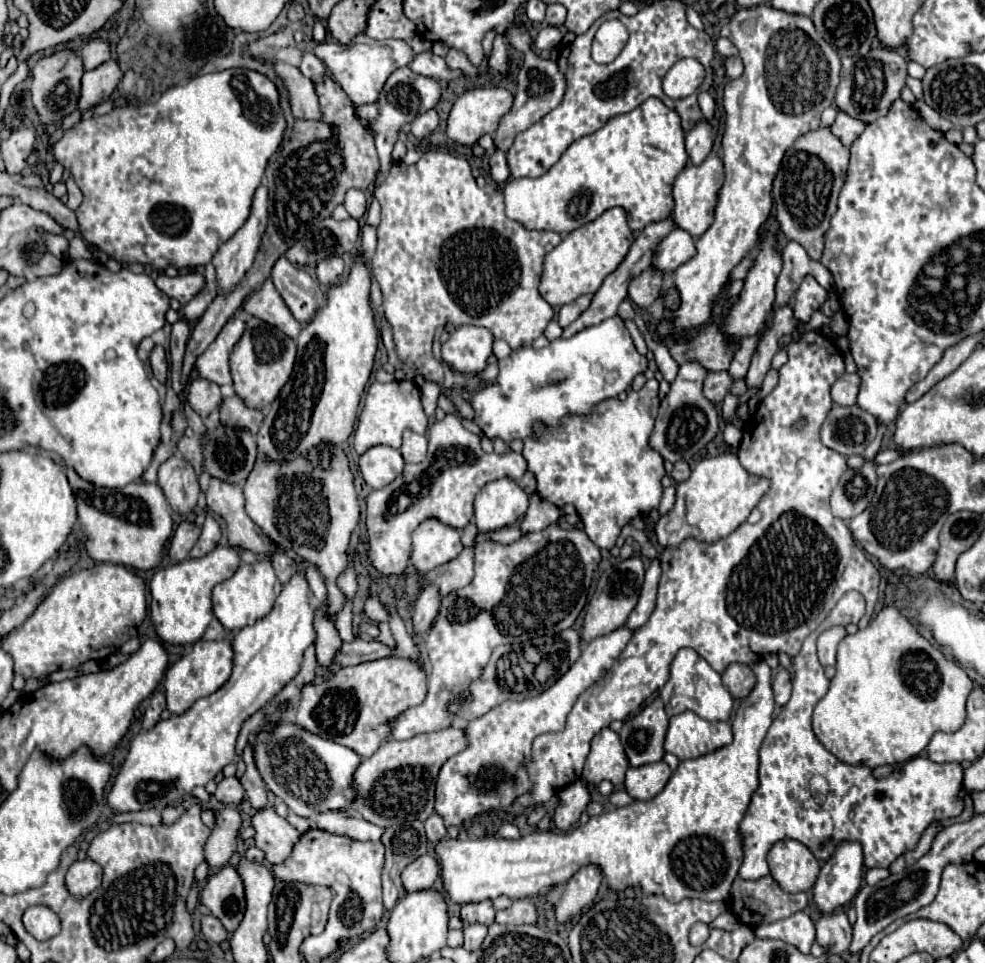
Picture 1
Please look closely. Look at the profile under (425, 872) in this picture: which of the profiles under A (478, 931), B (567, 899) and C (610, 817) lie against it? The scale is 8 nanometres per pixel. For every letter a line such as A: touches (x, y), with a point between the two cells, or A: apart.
A: apart
B: apart
C: touches (437, 863)

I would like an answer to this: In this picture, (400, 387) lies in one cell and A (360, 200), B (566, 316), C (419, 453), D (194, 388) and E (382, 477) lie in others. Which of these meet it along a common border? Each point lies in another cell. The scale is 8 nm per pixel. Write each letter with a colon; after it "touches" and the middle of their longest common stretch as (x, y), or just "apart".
A: apart
B: apart
C: touches (410, 430)
D: apart
E: touches (376, 445)

